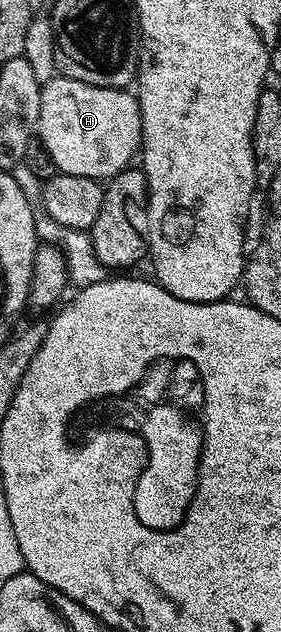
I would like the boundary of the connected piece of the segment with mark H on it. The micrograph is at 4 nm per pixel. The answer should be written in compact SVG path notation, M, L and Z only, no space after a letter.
M54 74L40 85L40 105L36 132L40 145L50 154L57 173L78 174L82 178L94 178L107 182L133 163L132 155L141 151L140 101L131 91L123 88L103 88L86 82L78 82L63 74Z

